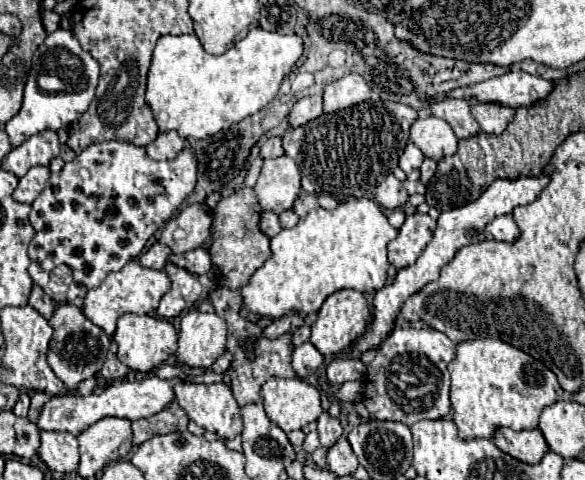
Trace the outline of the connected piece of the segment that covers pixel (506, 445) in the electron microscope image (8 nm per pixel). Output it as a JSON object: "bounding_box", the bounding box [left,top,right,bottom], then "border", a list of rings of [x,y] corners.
{"bounding_box":[493,428,549,464],"border":[[[499,428],[493,438],[495,446],[503,450],[505,454],[525,462],[525,464],[537,464],[541,458],[549,452],[549,446],[541,434],[541,430],[521,430],[513,432],[509,428]]]}

